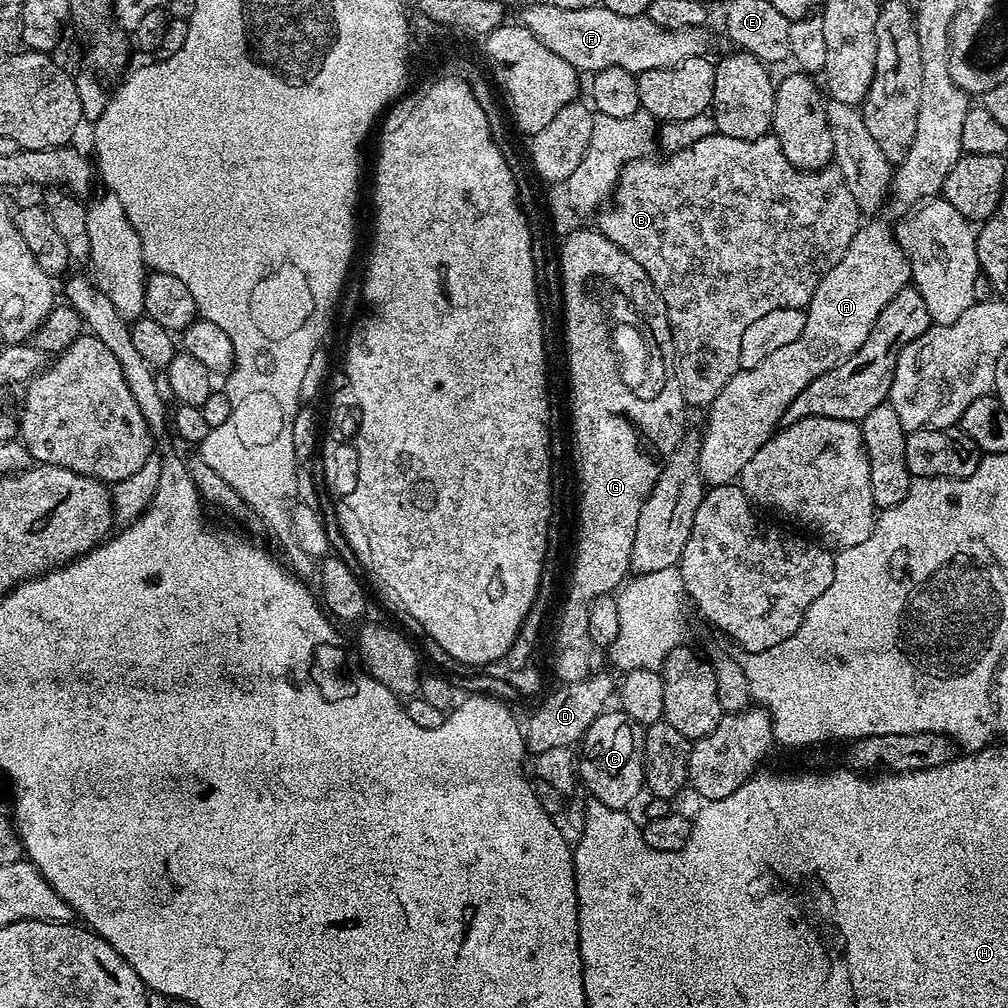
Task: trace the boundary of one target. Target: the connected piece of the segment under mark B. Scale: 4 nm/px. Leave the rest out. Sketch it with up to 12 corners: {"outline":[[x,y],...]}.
{"outline":[[775,136],[628,161],[594,224],[654,282],[684,403],[807,309],[862,213]]}

